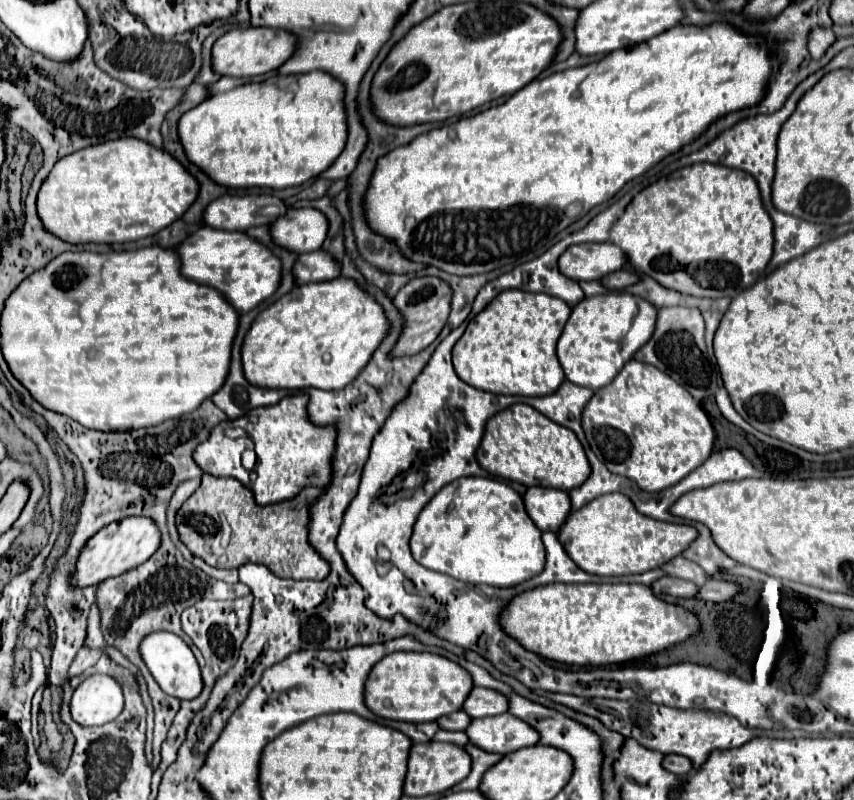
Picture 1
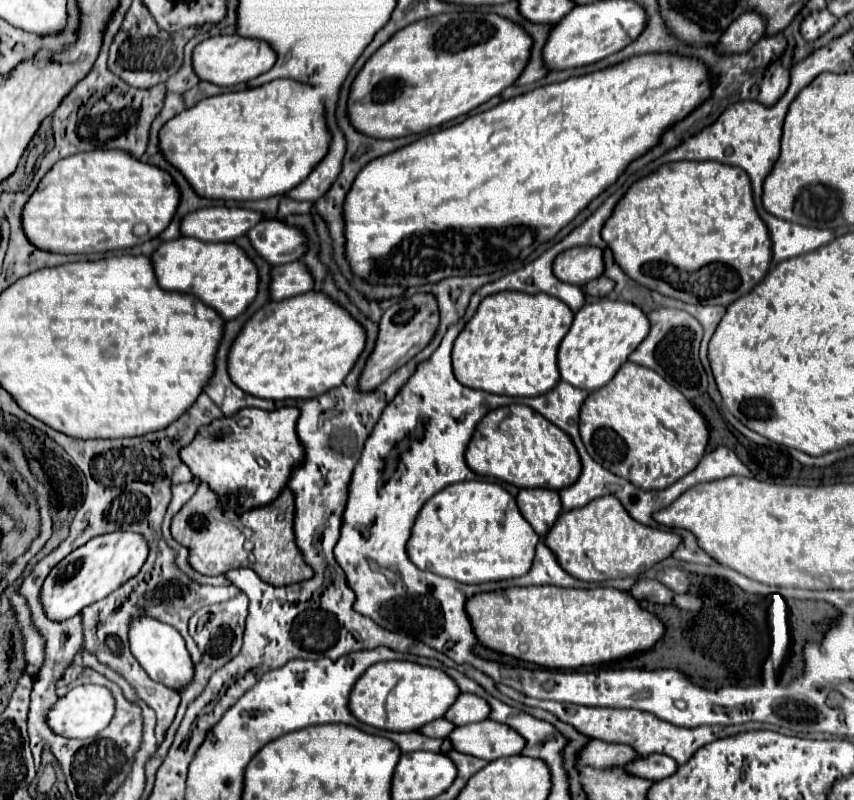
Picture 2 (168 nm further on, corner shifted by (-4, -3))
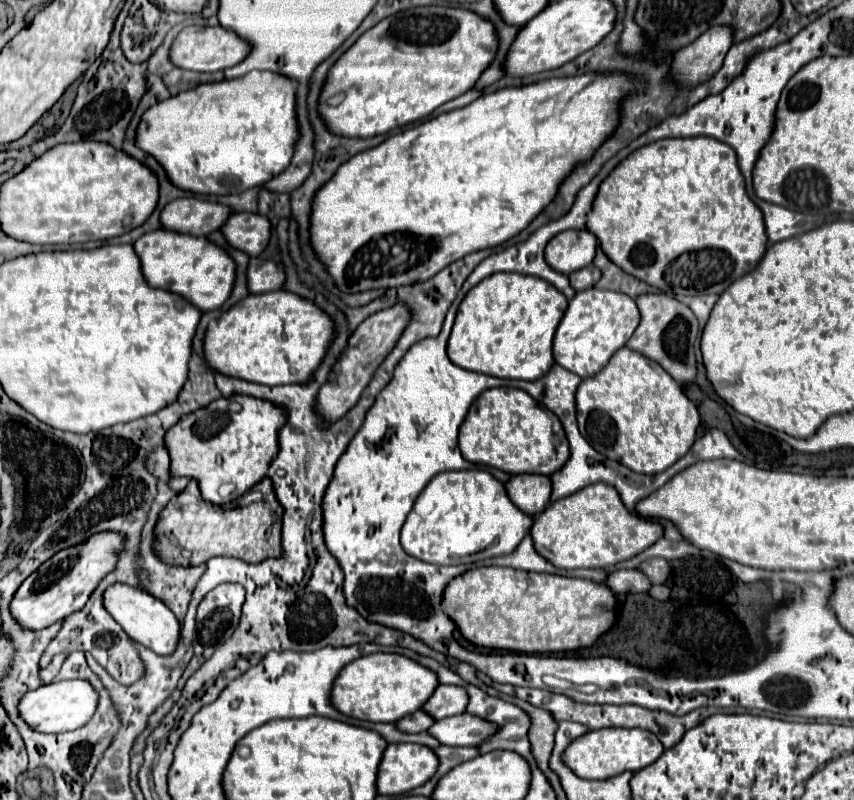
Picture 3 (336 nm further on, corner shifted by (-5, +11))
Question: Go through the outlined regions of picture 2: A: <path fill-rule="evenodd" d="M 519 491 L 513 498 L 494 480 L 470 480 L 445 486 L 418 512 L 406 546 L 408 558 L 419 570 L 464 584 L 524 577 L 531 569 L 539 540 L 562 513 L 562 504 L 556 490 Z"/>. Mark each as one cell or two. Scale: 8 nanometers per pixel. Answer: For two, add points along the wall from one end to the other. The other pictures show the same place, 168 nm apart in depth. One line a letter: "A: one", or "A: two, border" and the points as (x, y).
A: two, border (515, 498), (519, 512), (541, 538)

